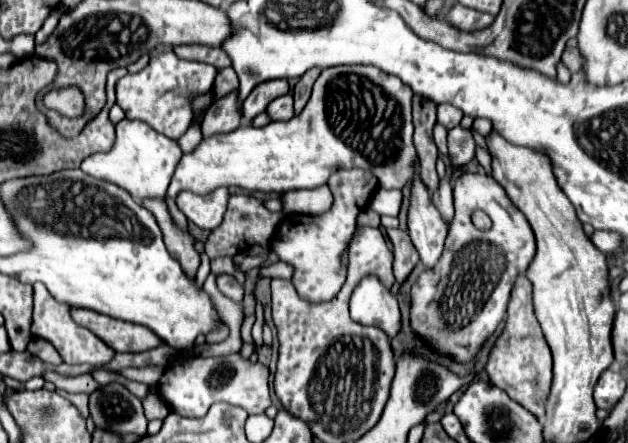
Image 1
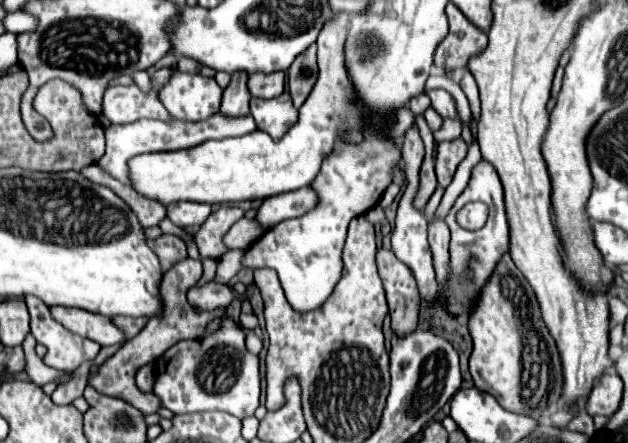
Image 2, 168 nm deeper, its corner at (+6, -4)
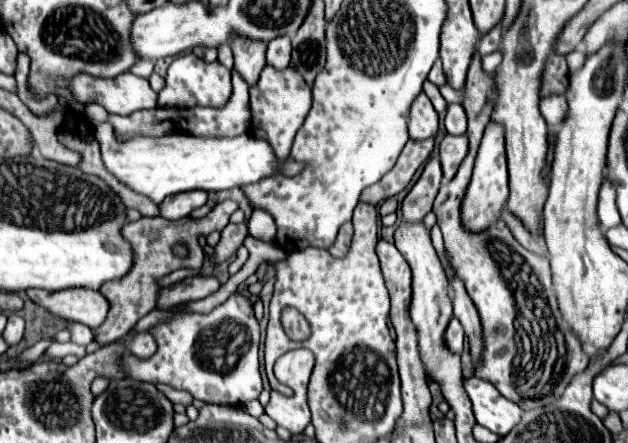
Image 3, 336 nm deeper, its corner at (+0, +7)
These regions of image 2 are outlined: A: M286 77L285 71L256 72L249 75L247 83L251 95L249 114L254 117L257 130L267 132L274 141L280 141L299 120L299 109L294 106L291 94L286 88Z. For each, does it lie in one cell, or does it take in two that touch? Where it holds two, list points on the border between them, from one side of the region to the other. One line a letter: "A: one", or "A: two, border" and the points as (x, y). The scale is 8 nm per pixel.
A: two, border (286, 90), (273, 97), (251, 97)

